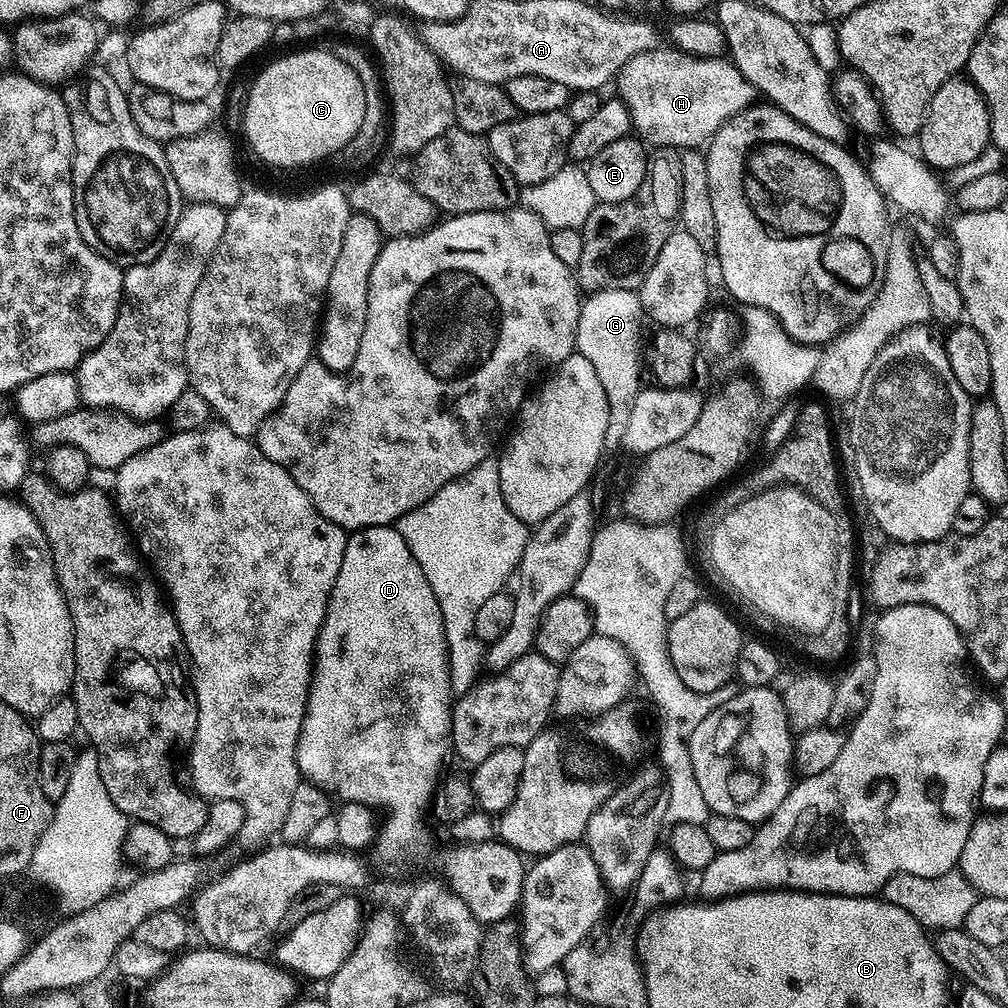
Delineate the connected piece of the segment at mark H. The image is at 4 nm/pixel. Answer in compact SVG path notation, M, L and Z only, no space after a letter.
M656 46L651 52L640 53L630 58L618 75L618 83L620 82L618 96L632 114L635 131L644 132L643 139L649 145L677 150L696 150L707 145L712 135L727 120L753 107L757 103L758 93L755 86L737 70L731 59L719 56L707 58L689 56L687 52L681 52L675 46L667 47Z

